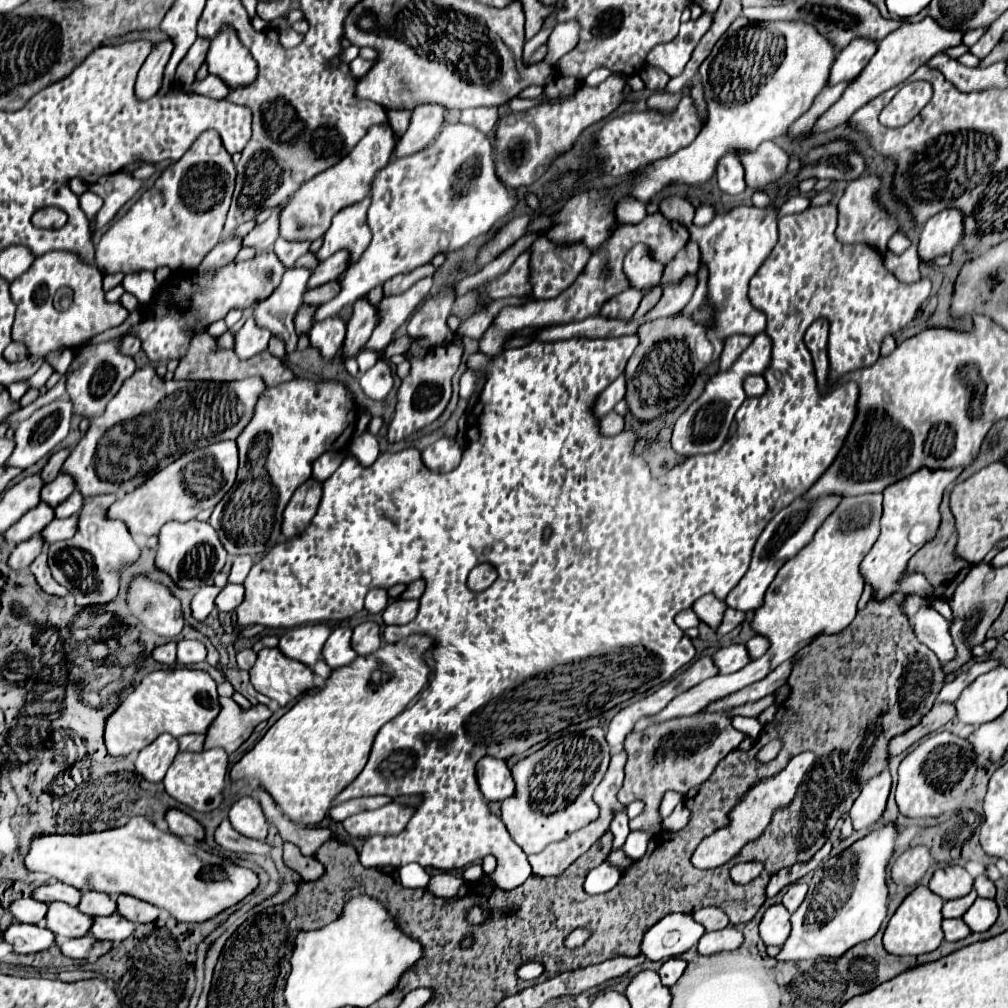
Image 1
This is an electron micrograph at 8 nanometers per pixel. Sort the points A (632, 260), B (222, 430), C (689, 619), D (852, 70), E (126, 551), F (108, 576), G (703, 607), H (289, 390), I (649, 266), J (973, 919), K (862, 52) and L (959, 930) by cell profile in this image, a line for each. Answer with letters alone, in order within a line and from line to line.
A I
B
C
D K
E F
G
H
J
L

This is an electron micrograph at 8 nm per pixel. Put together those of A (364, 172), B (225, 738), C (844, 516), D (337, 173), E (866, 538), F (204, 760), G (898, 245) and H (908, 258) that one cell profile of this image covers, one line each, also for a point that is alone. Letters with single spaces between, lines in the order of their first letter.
A D
B
C E
F
G
H

